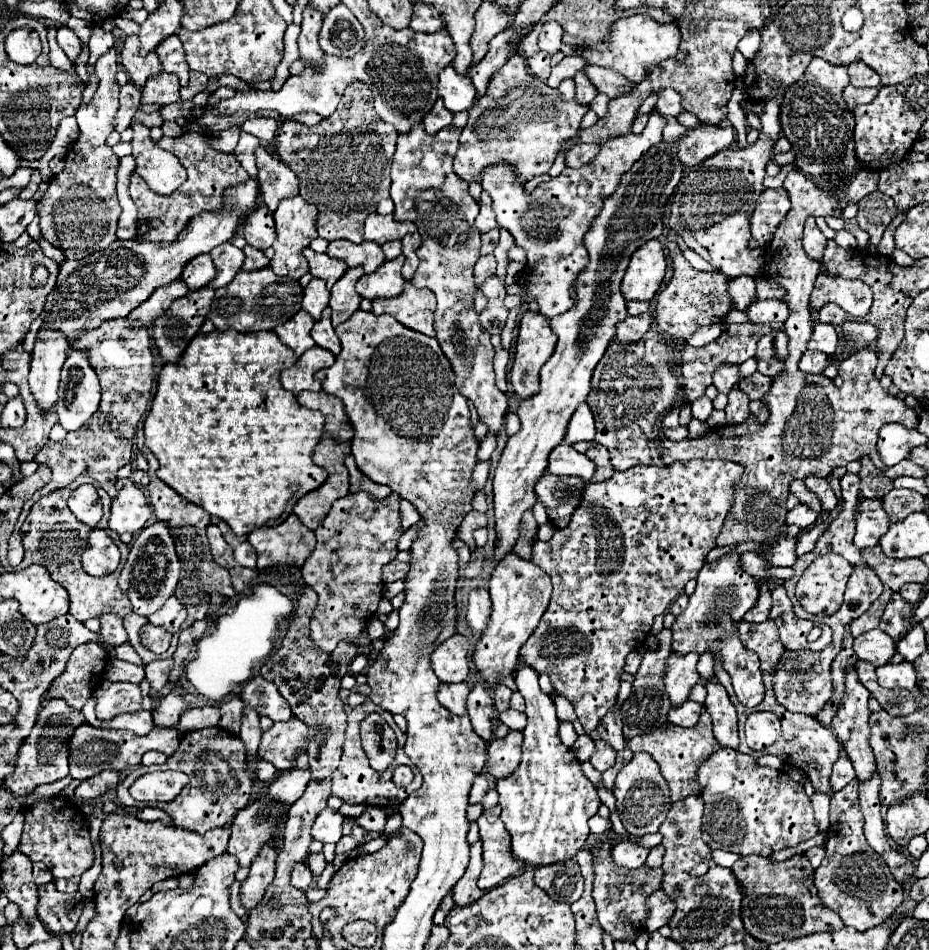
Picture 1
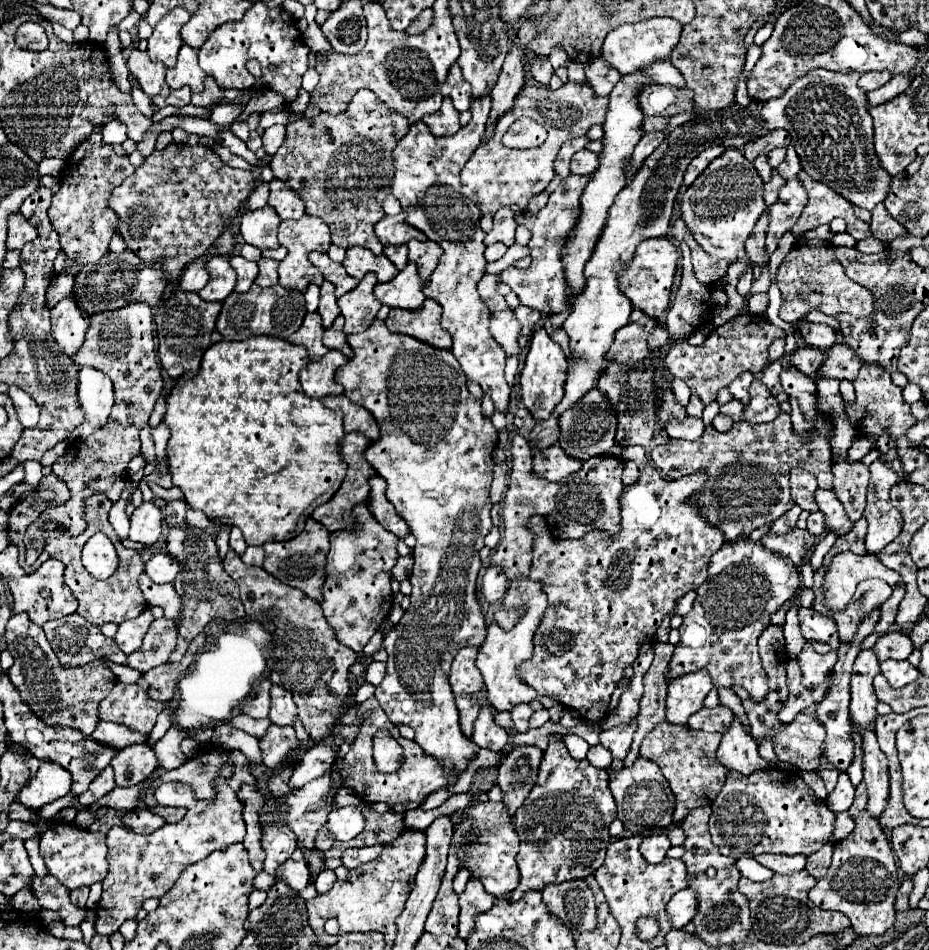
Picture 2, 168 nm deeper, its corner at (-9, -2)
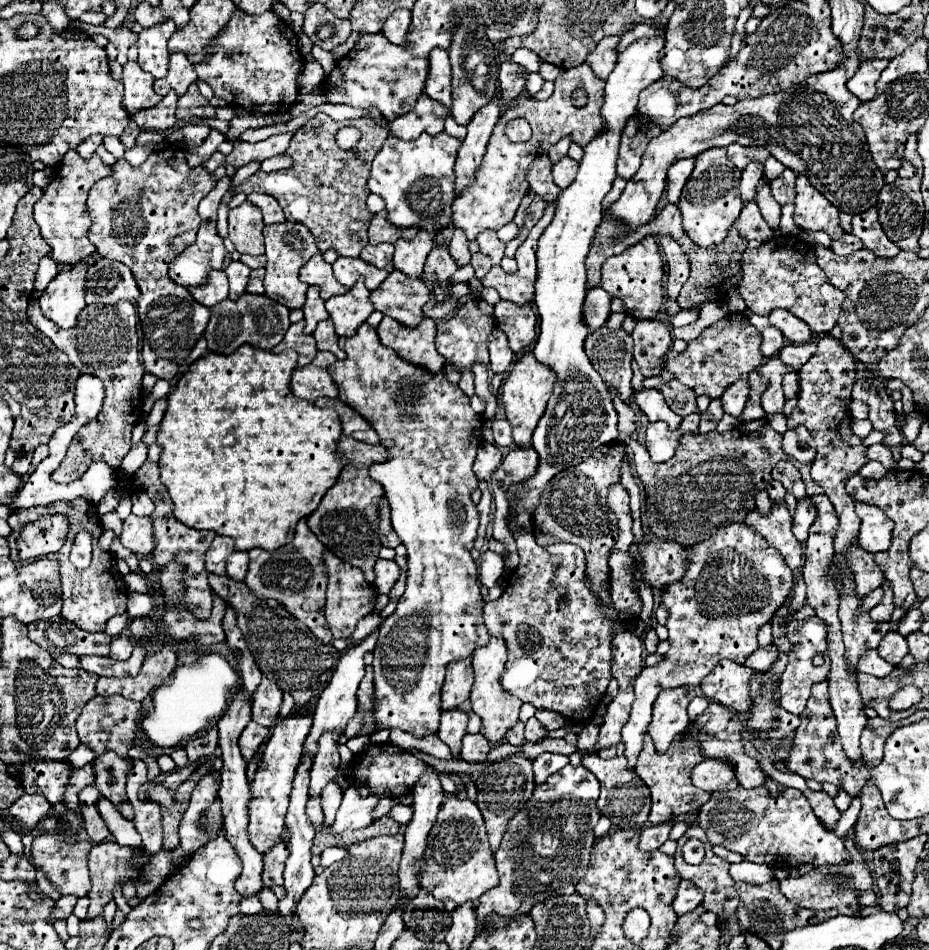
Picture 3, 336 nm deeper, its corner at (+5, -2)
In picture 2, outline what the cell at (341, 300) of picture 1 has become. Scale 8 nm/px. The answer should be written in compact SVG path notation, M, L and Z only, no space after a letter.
M366 274L354 290L338 298L338 306L342 310L342 316L346 318L346 324L344 324L346 334L364 332L374 322L376 312L382 306L372 294L374 284L376 284L376 276Z

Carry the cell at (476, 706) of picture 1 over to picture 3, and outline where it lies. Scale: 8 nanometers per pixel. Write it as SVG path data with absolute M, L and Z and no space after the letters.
M466 734L462 740L460 758L466 762L484 762L488 758L490 744L482 734Z

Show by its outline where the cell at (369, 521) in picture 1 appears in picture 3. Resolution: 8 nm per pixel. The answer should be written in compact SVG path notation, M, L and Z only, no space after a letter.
M328 550L324 552L324 562L326 562L326 568L328 568L328 576L330 576L328 578L328 592L326 592L326 620L328 620L328 626L334 634L334 638L350 638L358 620L374 610L376 590L372 588L372 584L368 584L364 580L362 570L342 562L340 558L336 558Z

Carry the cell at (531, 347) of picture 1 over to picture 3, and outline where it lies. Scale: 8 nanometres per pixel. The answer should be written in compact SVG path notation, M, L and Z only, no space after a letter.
M526 352L520 356L520 360L512 366L508 378L502 384L502 402L506 406L506 420L512 426L514 444L518 448L530 448L532 446L532 432L544 414L548 396L552 394L556 374L550 372L544 364L538 364L538 360L532 356L532 352Z

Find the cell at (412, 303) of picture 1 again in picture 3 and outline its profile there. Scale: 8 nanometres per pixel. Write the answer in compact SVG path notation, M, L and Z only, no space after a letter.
M384 316L378 326L380 342L398 356L408 362L426 368L428 372L442 372L444 370L444 356L436 352L434 338L436 338L436 322L432 318L424 318L418 328L406 328L396 320Z

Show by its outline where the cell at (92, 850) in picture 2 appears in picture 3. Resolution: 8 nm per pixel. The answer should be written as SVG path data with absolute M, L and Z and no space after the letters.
M42 834L42 836L36 836L32 842L32 860L34 860L34 864L38 864L38 868L44 872L44 876L56 888L60 888L62 894L74 894L74 896L82 898L90 892L88 848L92 848L90 842L70 844L64 840L62 834Z

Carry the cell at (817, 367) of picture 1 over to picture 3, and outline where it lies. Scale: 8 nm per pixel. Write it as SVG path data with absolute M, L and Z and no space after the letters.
M816 342L786 344L786 346L780 350L778 358L780 358L784 364L792 366L794 370L798 370L802 364L806 364L806 362L810 360L810 356L812 356L814 352L816 352Z

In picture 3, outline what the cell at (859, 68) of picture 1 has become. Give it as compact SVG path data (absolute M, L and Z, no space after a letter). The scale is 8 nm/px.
M866 60L860 64L858 72L848 80L848 90L858 96L862 102L876 98L876 82L882 70L888 66L888 60Z

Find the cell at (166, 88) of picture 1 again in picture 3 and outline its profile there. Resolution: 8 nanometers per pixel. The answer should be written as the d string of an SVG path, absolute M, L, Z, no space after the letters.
M168 92L162 102L154 108L148 108L148 110L140 110L136 112L132 118L134 122L140 126L140 130L170 130L176 126L176 92Z

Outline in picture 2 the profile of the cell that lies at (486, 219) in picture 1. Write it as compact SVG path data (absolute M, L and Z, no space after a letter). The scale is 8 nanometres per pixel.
M500 208L494 214L494 226L492 230L486 234L484 244L494 244L494 242L504 242L506 246L514 244L514 230L516 230L516 222L514 222L514 214L510 208Z

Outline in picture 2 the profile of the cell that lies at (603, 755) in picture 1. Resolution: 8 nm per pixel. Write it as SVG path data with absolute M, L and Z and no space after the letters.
M636 720L628 726L618 726L618 728L604 730L604 732L600 732L600 744L612 752L612 758L624 760L630 744L632 744L634 730L636 730Z

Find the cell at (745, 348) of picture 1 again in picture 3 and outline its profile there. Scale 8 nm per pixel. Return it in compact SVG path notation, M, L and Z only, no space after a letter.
M730 314L712 326L708 326L696 340L688 342L688 348L680 354L668 352L664 368L676 376L682 384L690 386L698 396L706 394L712 400L720 398L724 390L736 380L746 380L748 372L758 368L764 362L760 352L762 334L748 322L744 314Z

